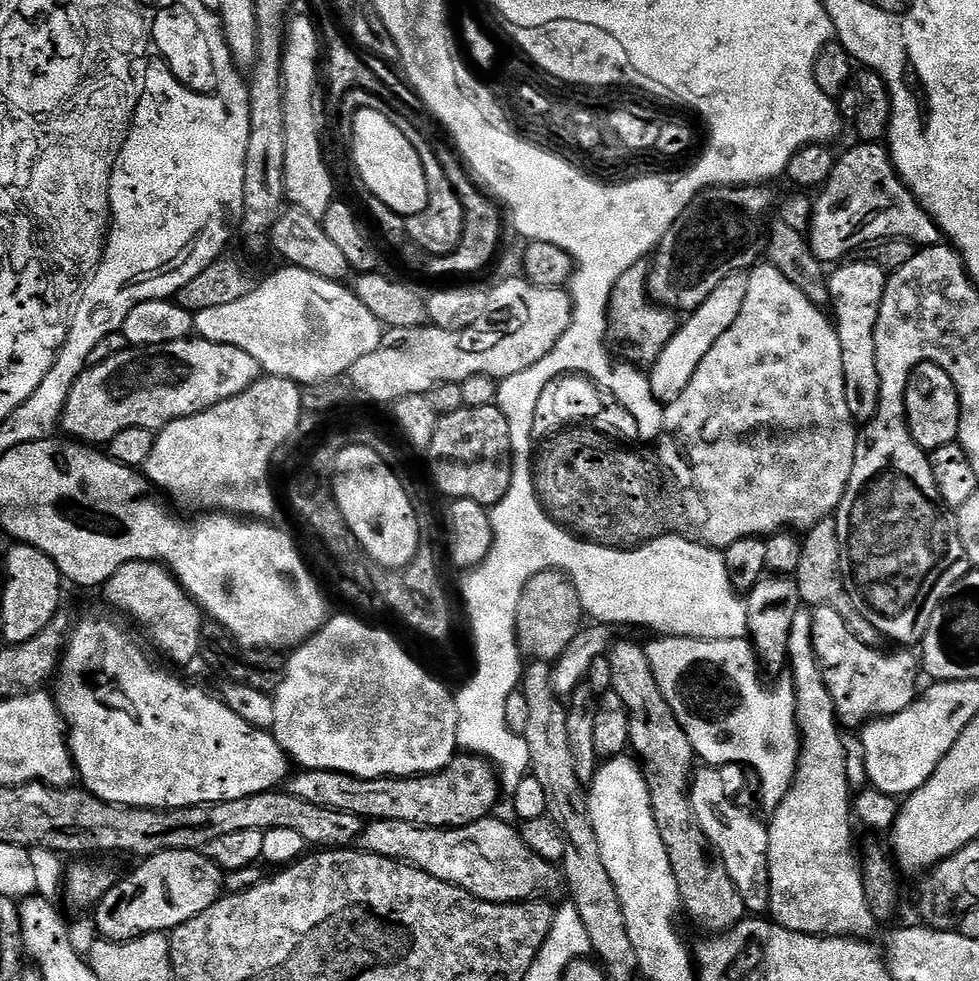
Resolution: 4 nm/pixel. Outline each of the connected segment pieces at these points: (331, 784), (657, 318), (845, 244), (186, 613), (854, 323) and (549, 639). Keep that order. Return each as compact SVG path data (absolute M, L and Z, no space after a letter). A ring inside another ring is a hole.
M471 754L457 755L440 772L429 772L427 776L409 776L407 778L385 778L382 780L363 780L357 776L347 776L341 772L330 770L300 770L287 781L286 791L294 798L302 798L302 802L310 802L310 806L322 806L330 810L342 810L365 821L397 820L407 824L418 824L421 828L465 828L474 822L485 819L488 812L502 796L500 781L496 769L487 760Z
M644 262L630 266L630 270L626 270L618 282L614 282L608 303L608 330L611 339L620 343L619 355L641 370L651 369L682 323L681 317L671 308L662 308L652 301L648 294L648 270L649 265Z
M860 146L852 148L848 156L841 155L832 171L832 179L823 185L824 196L816 196L814 200L814 219L811 228L806 233L806 239L812 252L821 262L845 259L847 252L855 248L871 246L877 240L889 240L895 236L903 236L911 244L917 246L931 246L937 243L938 229L935 222L926 214L926 210L912 196L910 189L904 186L903 180L892 165L892 157L888 155L884 146Z
M135 560L129 564L122 565L113 576L103 585L102 593L116 608L121 608L132 620L140 623L140 628L173 660L176 664L188 664L192 659L199 657L202 652L200 639L204 636L204 623L206 617L200 611L200 605L184 591L182 585L175 576L164 567L163 563L150 560Z
M867 259L856 260L853 264L844 262L839 265L836 273L827 277L829 294L831 296L830 308L836 311L834 323L839 334L839 345L842 346L844 383L848 387L848 405L852 413L859 411L856 398L858 394L858 381L864 380L865 384L875 389L879 385L876 369L871 365L871 357L858 356L858 350L872 351L874 346L874 330L878 322L878 310L882 306L882 294L888 285L889 273L879 268ZM868 365L868 366L867 366ZM860 366L860 367L858 367Z
M555 570L540 572L538 575L532 576L530 582L526 582L524 593L520 596L516 611L516 641L520 644L521 653L529 661L555 662L566 650L566 646L570 646L570 642L574 642L574 638L580 632L585 620L586 613L580 604L579 587L573 584L563 572Z

